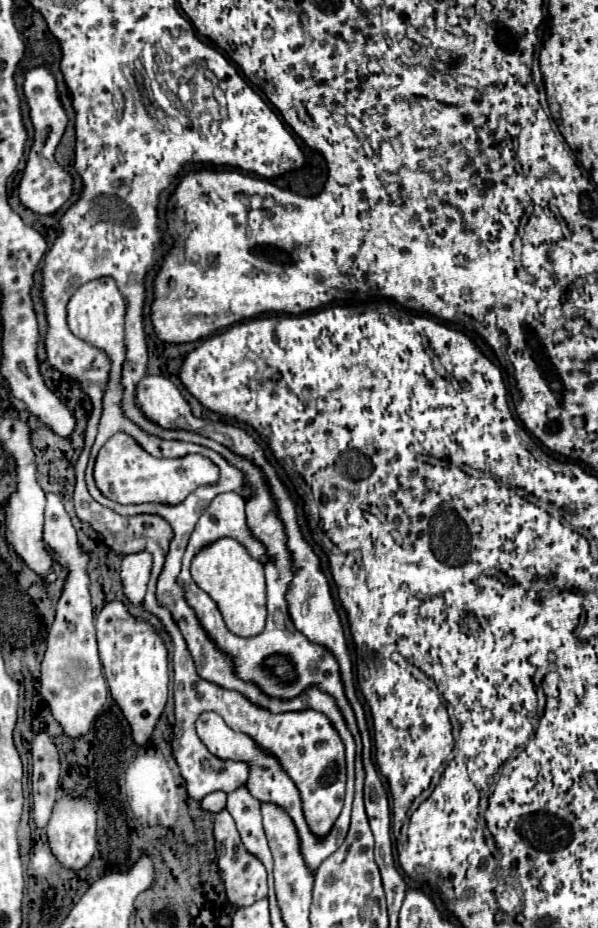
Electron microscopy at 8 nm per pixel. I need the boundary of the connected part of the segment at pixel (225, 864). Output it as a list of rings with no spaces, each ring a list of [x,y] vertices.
[[[227,809],[219,811],[215,817],[215,853],[217,853],[217,867],[221,881],[225,883],[225,897],[233,907],[247,907],[253,905],[255,901],[267,897],[268,883],[267,872],[265,867],[253,857],[253,855],[243,855],[243,845],[239,839],[239,833],[235,829],[235,821],[231,819],[231,813]]]

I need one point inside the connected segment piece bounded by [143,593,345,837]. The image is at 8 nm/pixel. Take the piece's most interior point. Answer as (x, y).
(309, 750)

